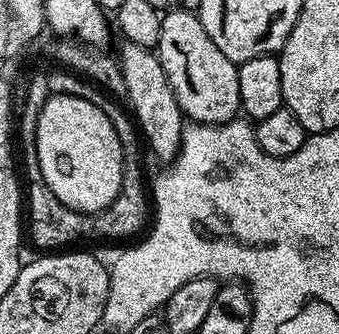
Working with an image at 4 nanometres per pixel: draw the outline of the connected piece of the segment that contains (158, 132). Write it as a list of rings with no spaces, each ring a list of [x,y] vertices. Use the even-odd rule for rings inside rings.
[[[123,41],[121,45],[122,51],[117,51],[116,57],[119,66],[122,67],[126,85],[124,98],[125,101],[130,101],[129,109],[132,111],[133,121],[141,137],[150,141],[151,152],[163,162],[162,164],[169,164],[173,162],[182,146],[184,129],[184,115],[172,92],[172,84],[168,84],[168,76],[164,76],[164,68],[154,50],[128,41]]]

